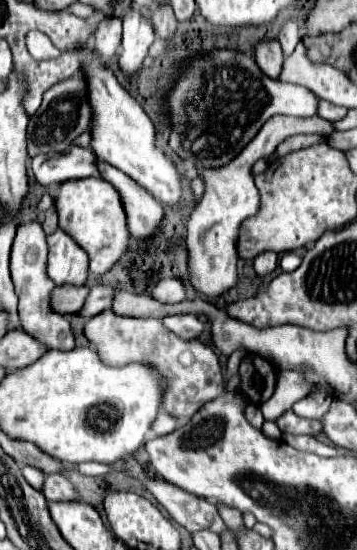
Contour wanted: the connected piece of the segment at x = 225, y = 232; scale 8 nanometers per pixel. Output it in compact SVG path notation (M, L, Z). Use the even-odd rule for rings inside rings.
M277 115L271 117L263 129L245 145L245 149L227 165L213 167L213 169L199 169L199 177L205 183L205 193L195 205L187 221L187 271L189 283L201 295L215 299L237 285L237 251L235 243L239 237L239 225L259 209L259 191L253 183L253 163L271 151L277 149L281 141L297 133L317 133L323 137L331 135L331 123L313 115L313 117L291 117L291 115Z

